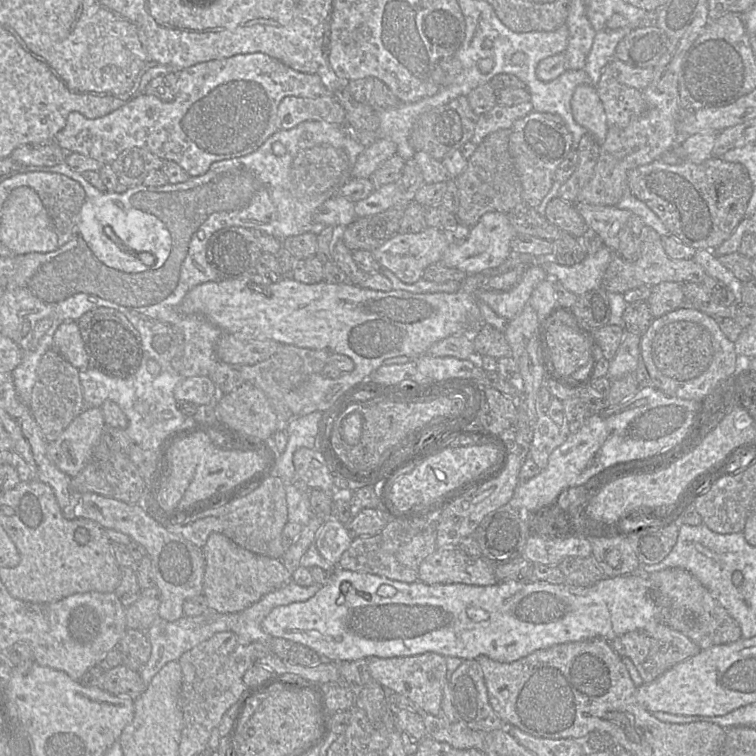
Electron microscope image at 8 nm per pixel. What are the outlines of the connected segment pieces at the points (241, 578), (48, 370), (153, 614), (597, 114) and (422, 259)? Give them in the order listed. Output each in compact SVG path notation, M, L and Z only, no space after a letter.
M219 532L209 535L202 551L205 557L203 594L209 608L219 613L243 611L292 580L281 559L253 553Z
M54 348L48 350L38 365L32 389L30 411L47 443L54 442L69 424L84 410L79 370L65 360Z
M157 587L143 589L138 600L126 608L126 625L128 629L147 632L159 618L161 592Z
M592 84L579 85L573 94L571 107L575 121L586 128L588 134L591 134L598 144L602 145L609 127L596 87Z
M427 226L418 233L398 232L372 253L382 269L387 269L403 282L412 284L423 278L428 266L441 261L449 246L444 231Z

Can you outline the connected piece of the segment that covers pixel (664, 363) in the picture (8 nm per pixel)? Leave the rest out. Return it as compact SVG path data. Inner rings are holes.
M691 321L670 323L660 329L652 341L654 366L667 377L678 381L693 379L701 375L713 357L711 335L702 325Z

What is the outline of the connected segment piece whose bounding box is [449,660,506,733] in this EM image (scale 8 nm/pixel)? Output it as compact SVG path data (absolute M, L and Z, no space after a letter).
M464 660L450 676L449 684L458 722L483 733L506 729L489 702L483 671L477 660Z

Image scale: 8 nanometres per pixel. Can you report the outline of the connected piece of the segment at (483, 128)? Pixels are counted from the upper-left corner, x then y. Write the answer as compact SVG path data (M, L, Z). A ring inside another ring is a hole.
M531 101L514 106L496 105L479 115L471 141L477 146L490 134L503 129L512 129L514 123L534 111Z

